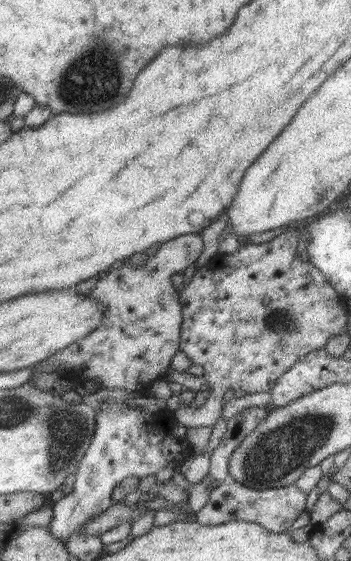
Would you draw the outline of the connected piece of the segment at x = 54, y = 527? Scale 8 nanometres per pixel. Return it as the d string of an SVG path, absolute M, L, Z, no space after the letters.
M102 403L95 411L95 427L89 445L74 472L72 491L50 505L51 519L47 527L54 539L65 543L85 522L106 510L112 504L112 490L125 478L155 475L167 464L188 457L191 454L188 429L169 412L153 413L124 403Z

